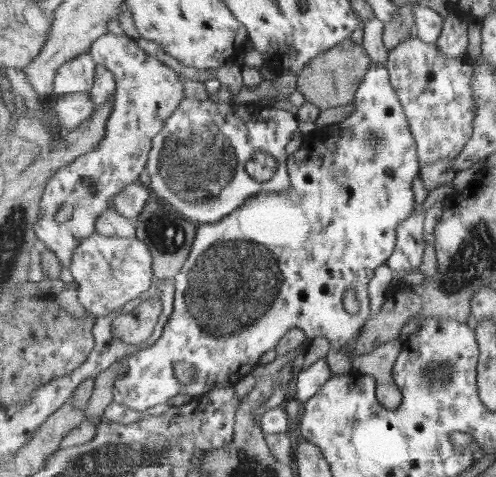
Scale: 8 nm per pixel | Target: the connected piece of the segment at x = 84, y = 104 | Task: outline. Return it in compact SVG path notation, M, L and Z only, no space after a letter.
M89 91L61 95L55 99L55 115L64 132L72 131L83 124L93 111L95 111L95 105Z

